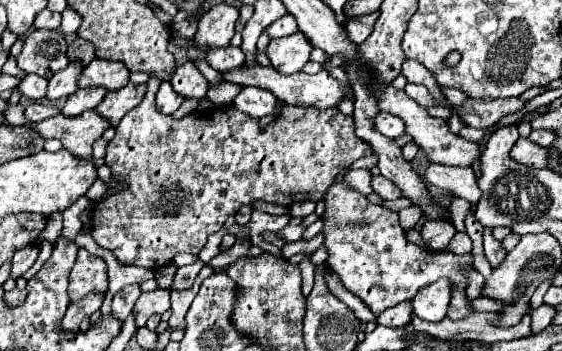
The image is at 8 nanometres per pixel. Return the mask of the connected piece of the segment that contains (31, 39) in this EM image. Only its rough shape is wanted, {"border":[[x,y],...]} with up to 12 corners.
{"border":[[32,30],[18,68],[50,78],[68,66],[60,30]]}

